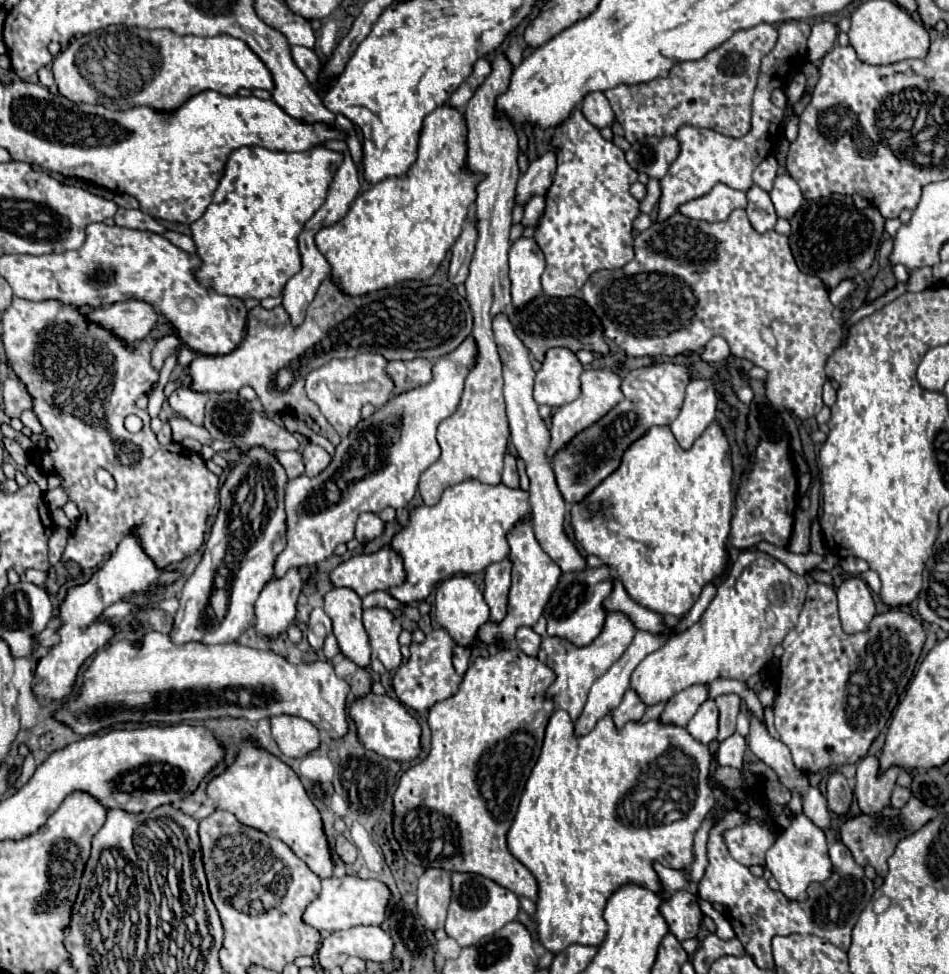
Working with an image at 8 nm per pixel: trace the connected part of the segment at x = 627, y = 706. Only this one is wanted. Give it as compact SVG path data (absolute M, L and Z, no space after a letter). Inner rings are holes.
M629 688L629 690L625 692L621 704L613 710L613 720L615 720L617 728L621 728L621 726L623 726L625 722L629 722L629 720L639 720L639 718L643 718L645 710L647 710L647 704L639 698L639 694L637 694L635 690Z

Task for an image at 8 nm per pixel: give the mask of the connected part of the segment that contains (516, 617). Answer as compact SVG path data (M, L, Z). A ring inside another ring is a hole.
M519 522L507 536L509 540L509 558L513 560L513 580L511 580L511 592L509 592L509 606L507 606L507 616L501 622L485 622L479 632L477 632L477 644L481 646L497 646L499 642L513 642L515 640L515 630L521 626L533 626L551 592L555 590L559 576L561 576L561 568L545 554L545 550L541 548L541 544L537 542L535 534L533 534L533 526L529 522Z

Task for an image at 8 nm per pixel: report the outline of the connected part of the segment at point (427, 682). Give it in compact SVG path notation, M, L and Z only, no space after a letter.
M445 628L431 630L425 642L413 644L413 664L409 664L407 660L405 666L399 666L397 674L393 676L395 694L407 708L423 712L423 710L429 710L435 702L445 700L457 692L459 684L453 680L455 670L451 664L453 646L455 646L455 640L449 636L449 632L445 632Z

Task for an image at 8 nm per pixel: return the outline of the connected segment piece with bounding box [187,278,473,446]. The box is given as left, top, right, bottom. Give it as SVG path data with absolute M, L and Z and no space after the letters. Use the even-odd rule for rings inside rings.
M325 278L301 326L291 324L283 306L271 310L255 306L247 314L247 332L243 342L233 352L223 356L197 354L197 358L187 366L187 374L191 376L191 388L207 394L237 392L241 386L251 386L257 392L267 416L275 416L289 408L295 416L307 420L317 434L323 434L337 446L341 438L321 416L317 404L305 396L305 376L313 368L325 366L331 358L353 358L363 352L375 352L387 360L437 360L453 352L453 348L459 348L459 344L471 336L471 330L471 308L455 288L409 288L397 284L363 296L349 296L341 292L339 284L331 278ZM293 362L299 362L293 384L289 388L279 388L275 382L277 372Z

